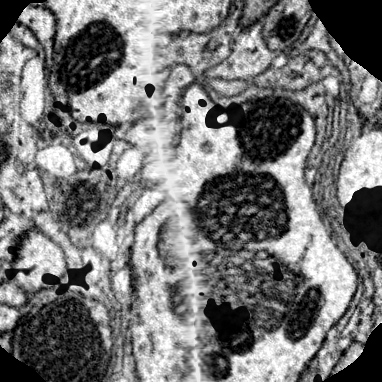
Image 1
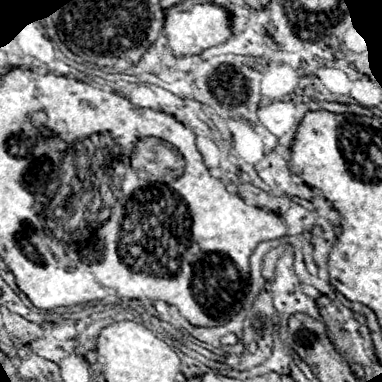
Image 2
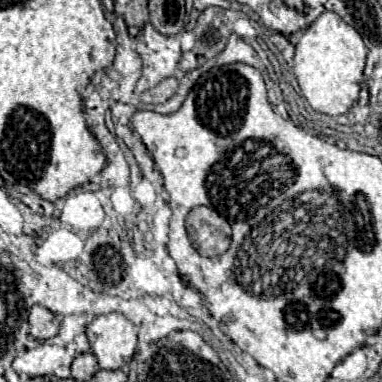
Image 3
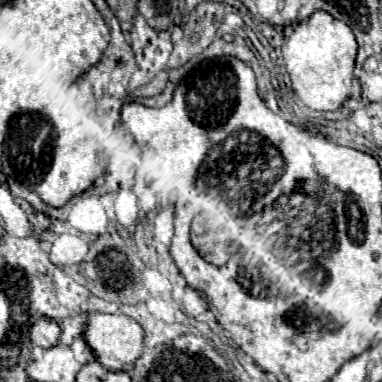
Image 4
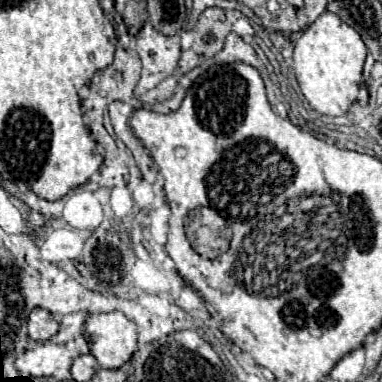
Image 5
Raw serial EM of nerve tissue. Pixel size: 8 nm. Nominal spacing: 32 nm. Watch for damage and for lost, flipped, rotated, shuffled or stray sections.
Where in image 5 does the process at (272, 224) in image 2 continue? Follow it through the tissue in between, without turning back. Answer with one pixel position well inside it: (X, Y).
(312, 269)

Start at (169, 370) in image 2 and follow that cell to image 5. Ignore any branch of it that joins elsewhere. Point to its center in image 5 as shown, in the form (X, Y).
(329, 57)

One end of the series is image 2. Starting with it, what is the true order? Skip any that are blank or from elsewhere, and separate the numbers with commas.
2, 4, 1, 5, 3

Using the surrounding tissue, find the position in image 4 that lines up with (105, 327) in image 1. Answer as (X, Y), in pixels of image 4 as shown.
(210, 351)

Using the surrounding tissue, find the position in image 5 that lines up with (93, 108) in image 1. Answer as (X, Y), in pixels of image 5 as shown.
(58, 181)

